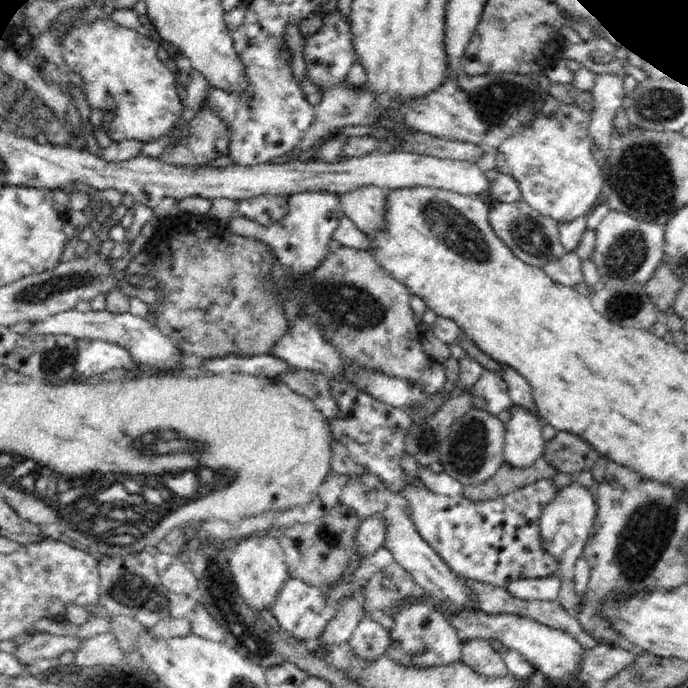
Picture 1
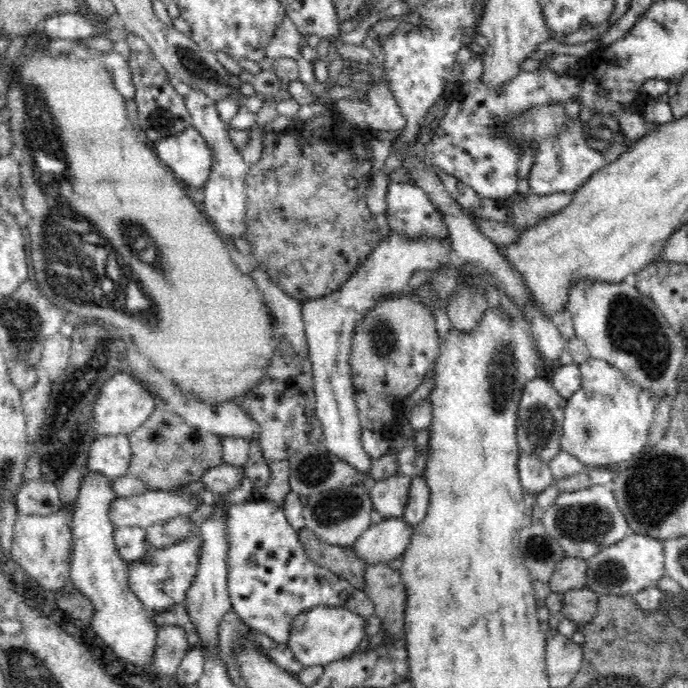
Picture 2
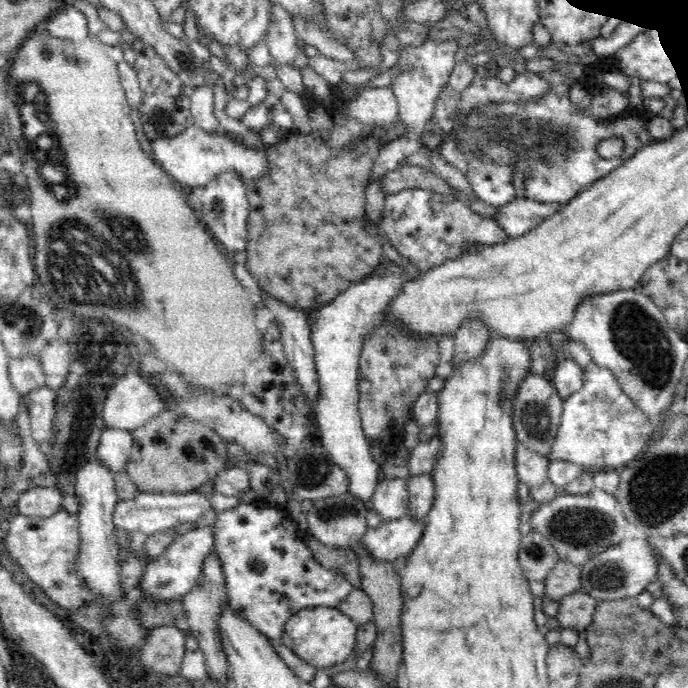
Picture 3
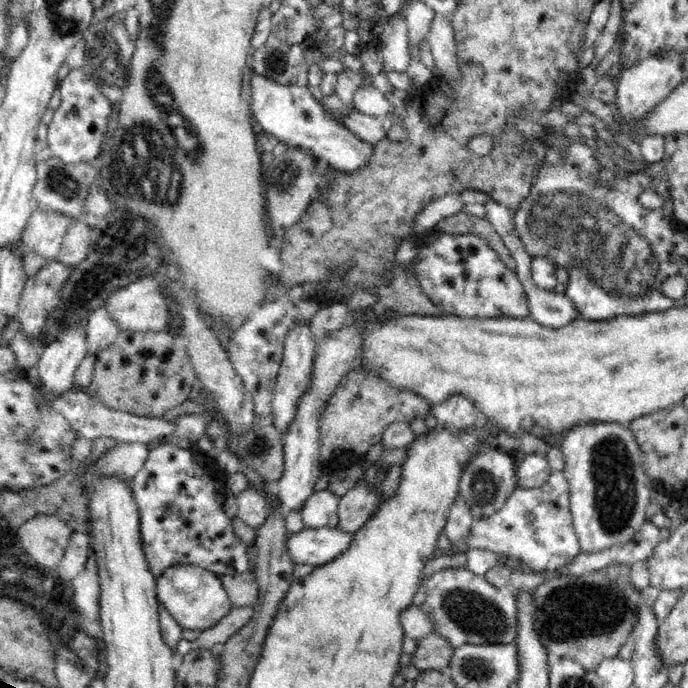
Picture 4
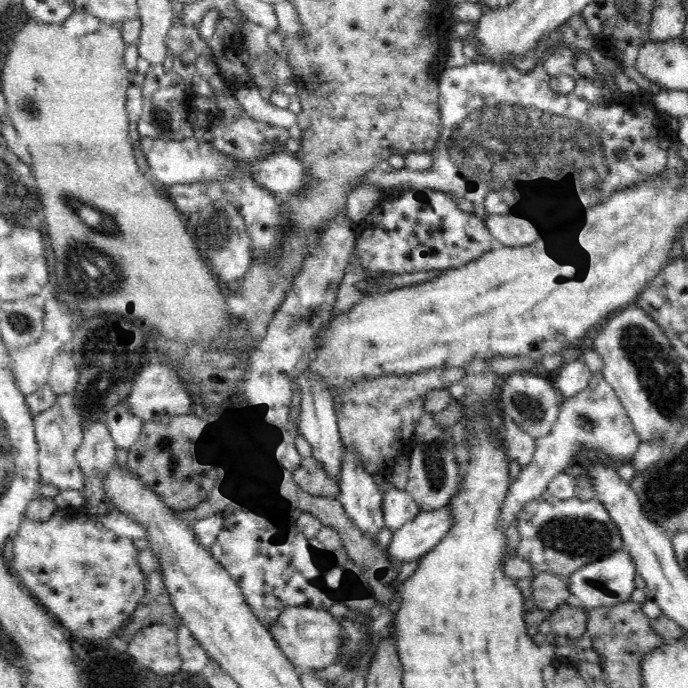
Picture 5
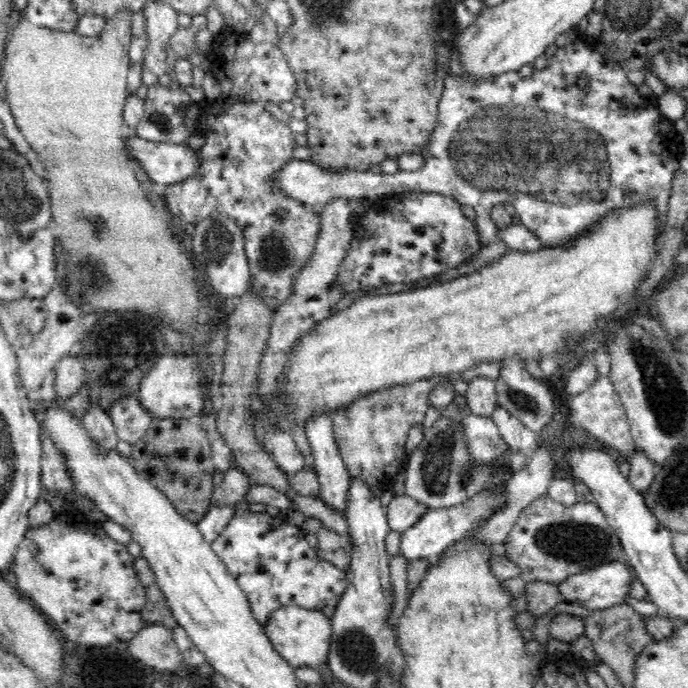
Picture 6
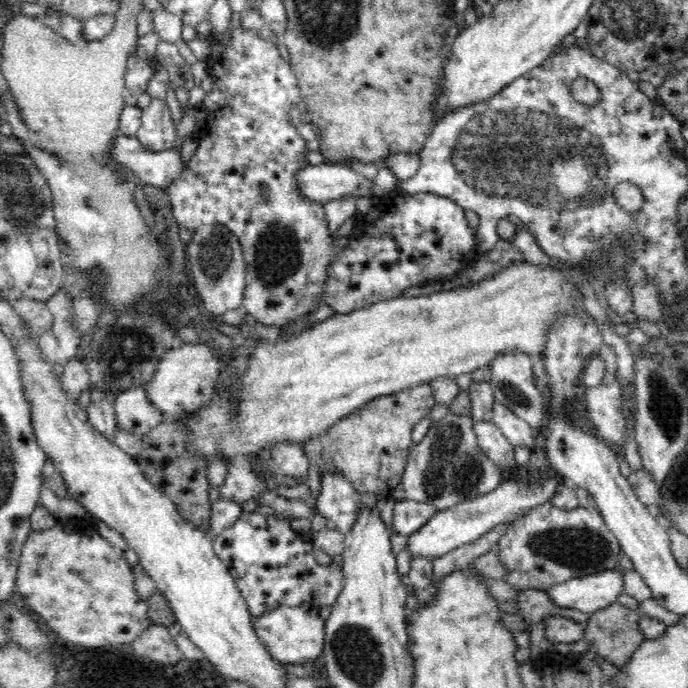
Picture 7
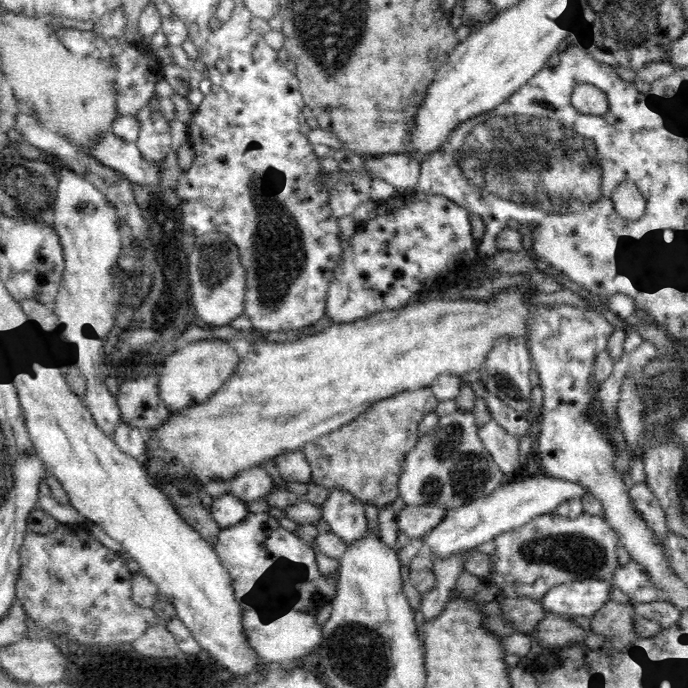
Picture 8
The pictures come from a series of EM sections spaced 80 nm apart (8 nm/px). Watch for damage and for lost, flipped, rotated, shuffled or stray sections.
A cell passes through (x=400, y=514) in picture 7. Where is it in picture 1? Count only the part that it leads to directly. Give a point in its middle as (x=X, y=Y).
(x=490, y=392)

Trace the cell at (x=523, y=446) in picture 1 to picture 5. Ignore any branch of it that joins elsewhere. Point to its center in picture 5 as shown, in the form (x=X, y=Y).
(x=415, y=540)

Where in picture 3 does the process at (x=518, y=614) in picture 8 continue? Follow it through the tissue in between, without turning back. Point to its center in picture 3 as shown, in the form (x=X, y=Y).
(x=565, y=578)

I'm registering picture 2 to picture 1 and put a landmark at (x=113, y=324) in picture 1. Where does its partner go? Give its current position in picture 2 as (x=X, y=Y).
(x=223, y=146)

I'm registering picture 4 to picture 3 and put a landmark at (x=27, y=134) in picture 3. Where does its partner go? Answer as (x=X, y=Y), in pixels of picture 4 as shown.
(x=148, y=18)

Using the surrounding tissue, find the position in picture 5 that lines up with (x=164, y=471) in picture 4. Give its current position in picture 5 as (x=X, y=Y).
(x=236, y=536)

